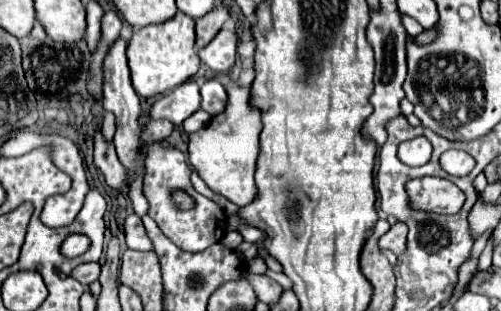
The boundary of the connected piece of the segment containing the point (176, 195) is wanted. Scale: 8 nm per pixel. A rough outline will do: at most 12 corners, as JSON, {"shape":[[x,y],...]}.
{"shape":[[174,191],[172,200],[178,209],[191,209],[193,197],[182,191]]}

